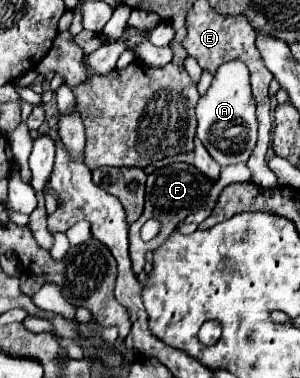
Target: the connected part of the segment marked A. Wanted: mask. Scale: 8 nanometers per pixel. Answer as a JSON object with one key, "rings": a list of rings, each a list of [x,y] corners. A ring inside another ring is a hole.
{"rings":[[[239,61],[223,63],[207,93],[197,103],[197,135],[207,147],[209,155],[221,165],[245,163],[257,143],[257,119],[255,119],[255,99],[251,95],[247,67]]]}

